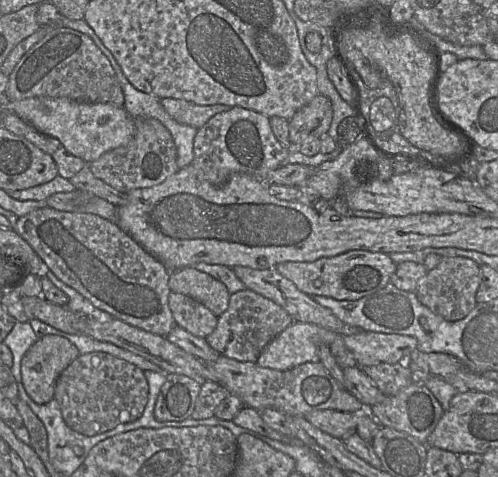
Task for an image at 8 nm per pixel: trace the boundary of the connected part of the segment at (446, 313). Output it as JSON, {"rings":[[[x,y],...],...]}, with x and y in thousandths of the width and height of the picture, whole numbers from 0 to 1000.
{"rings":[[[886,539],[882,553],[859,568],[839,595],[837,627],[871,658],[898,673],[920,673],[936,665],[958,637],[956,612],[966,591],[964,558],[936,539]]]}

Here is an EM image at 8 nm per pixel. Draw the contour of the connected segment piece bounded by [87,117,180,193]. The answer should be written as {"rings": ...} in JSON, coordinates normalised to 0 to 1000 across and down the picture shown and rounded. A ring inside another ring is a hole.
{"rings":[[[269,245],[269,260],[269,285],[253,304],[217,317],[197,335],[175,344],[191,371],[203,375],[225,394],[249,405],[277,394],[317,388],[361,356],[355,348],[355,314],[349,294],[329,262],[313,249],[285,245]]]}

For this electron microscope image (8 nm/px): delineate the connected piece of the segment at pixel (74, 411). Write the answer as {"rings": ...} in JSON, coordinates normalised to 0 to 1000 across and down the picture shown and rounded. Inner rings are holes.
{"rings":[[[185,738],[159,744],[116,790],[108,834],[120,849],[131,887],[169,914],[191,914],[281,876],[299,832],[299,807],[289,778],[273,765],[223,742]]]}

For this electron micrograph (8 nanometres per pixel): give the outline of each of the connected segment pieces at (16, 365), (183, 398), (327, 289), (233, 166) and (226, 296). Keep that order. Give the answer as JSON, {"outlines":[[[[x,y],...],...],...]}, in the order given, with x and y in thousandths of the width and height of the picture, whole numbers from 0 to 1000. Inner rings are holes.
{"outlines":[[[[32,675],[8,719],[18,727],[26,744],[24,784],[34,801],[36,818],[50,818],[42,788],[42,757],[58,730],[76,713],[60,675]]],[[[337,784],[313,839],[311,876],[323,885],[382,876],[402,818],[402,799],[371,786]]],[[[703,524],[631,549],[566,549],[552,564],[620,621],[653,621],[675,629],[719,629],[769,606],[783,593],[797,553],[779,532],[737,524]]],[[[464,224],[430,241],[398,270],[386,344],[420,384],[442,390],[470,365],[490,363],[532,382],[538,365],[568,348],[582,312],[570,308],[544,270],[542,247],[514,233]]],[[[390,560],[341,568],[339,604],[402,633],[436,665],[448,658],[460,639],[462,614],[454,600]]]]}

